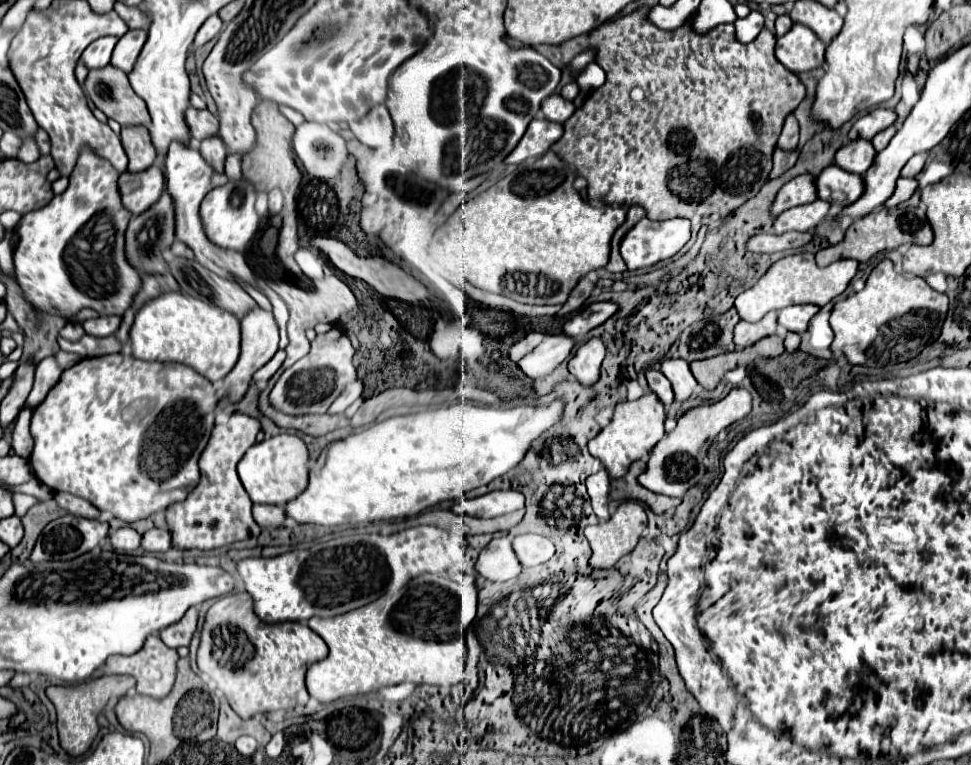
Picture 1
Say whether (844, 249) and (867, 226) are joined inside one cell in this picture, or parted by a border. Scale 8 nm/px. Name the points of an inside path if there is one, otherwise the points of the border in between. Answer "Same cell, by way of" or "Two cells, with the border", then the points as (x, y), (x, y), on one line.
Same cell, by way of (859, 241)

